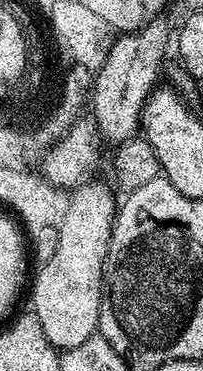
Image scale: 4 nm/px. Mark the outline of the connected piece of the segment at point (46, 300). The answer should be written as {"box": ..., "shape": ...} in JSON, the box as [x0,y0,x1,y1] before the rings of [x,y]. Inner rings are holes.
{"box":[31,180,118,351],"shape":[[[89,180],[87,183],[79,186],[71,194],[72,197],[68,201],[68,210],[64,213],[64,218],[60,221],[60,229],[56,233],[57,250],[54,251],[53,257],[39,266],[40,274],[36,277],[36,282],[32,285],[32,305],[31,312],[35,313],[38,323],[42,323],[42,331],[46,331],[46,339],[55,347],[57,351],[73,349],[82,343],[86,343],[86,339],[90,339],[96,332],[96,324],[102,321],[102,286],[104,283],[104,260],[106,259],[106,251],[110,247],[110,235],[112,234],[112,225],[116,221],[116,210],[118,208],[117,198],[112,198],[112,193],[100,181]]]}

